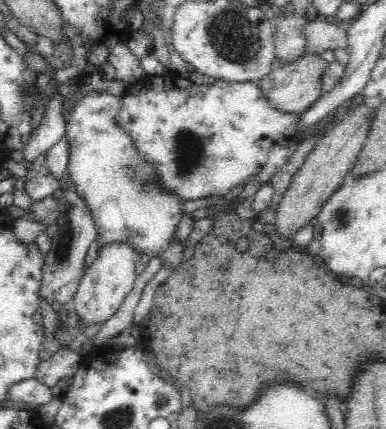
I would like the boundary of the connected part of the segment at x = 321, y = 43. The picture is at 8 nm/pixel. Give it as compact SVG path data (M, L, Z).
M319 18L312 21L306 21L304 25L304 36L306 36L306 54L321 54L324 51L330 51L339 47L348 49L348 34L346 26L332 21L332 19Z

